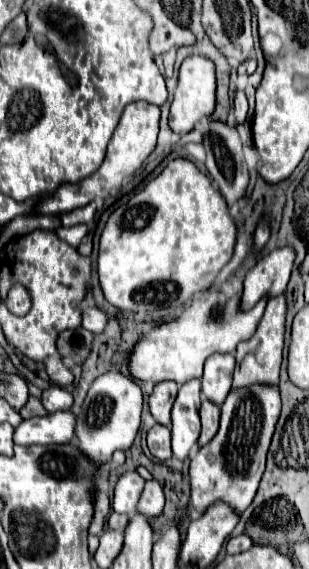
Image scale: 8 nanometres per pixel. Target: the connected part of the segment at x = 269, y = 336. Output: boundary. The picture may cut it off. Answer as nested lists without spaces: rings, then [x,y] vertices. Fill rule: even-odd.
[[[285,296],[269,298],[255,334],[237,346],[237,366],[233,376],[233,390],[247,384],[279,384],[279,368],[283,358],[285,338]]]

